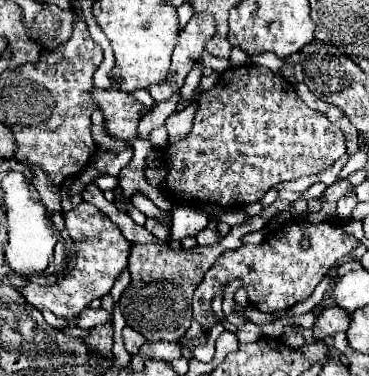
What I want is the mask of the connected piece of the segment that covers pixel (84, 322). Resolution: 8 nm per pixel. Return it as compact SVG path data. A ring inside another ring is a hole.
M86 309L86 311L82 311L80 315L78 315L78 319L76 319L76 327L80 327L80 329L92 329L92 327L96 327L98 323L110 323L112 319L110 319L110 313L108 311L104 311L104 309Z

